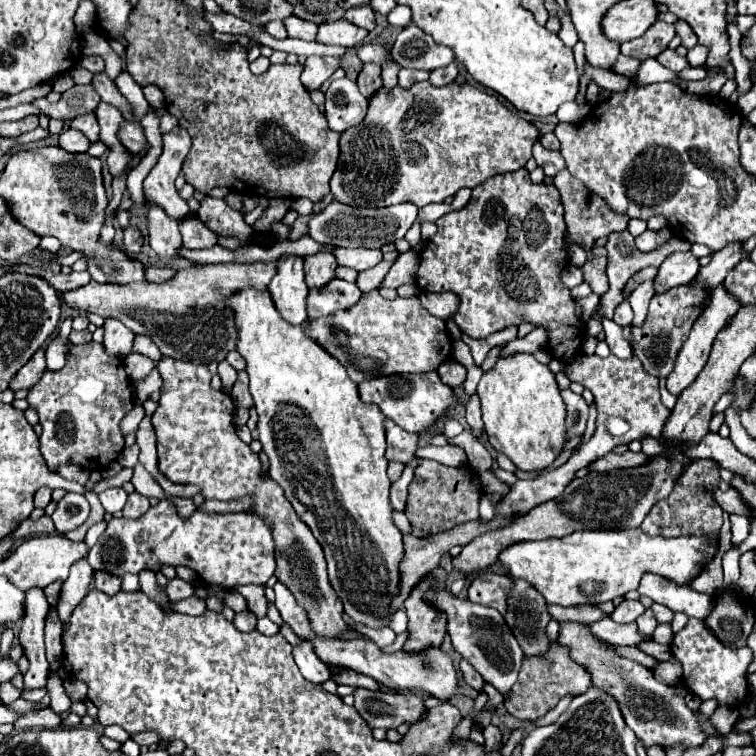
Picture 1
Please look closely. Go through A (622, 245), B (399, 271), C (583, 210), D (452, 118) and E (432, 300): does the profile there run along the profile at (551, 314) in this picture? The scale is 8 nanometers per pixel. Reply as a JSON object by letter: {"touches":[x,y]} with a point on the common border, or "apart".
{"A":"apart","B":{"touches":[418,268]},"C":{"touches":[561,204]},"D":{"touches":[496,174]},"E":{"touches":[445,292]}}

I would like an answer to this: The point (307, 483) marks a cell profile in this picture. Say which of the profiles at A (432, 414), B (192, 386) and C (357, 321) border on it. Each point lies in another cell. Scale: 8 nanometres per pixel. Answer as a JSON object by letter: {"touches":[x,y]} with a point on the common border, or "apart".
{"A":{"touches":[369,403]},"B":{"touches":[312,535]},"C":{"touches":[329,353]}}

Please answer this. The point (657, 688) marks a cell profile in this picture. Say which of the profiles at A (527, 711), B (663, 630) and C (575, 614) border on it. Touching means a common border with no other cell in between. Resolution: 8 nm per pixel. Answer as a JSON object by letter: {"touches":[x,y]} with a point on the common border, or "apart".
{"A":{"touches":[575,661]},"B":"apart","C":{"touches":[575,621]}}

